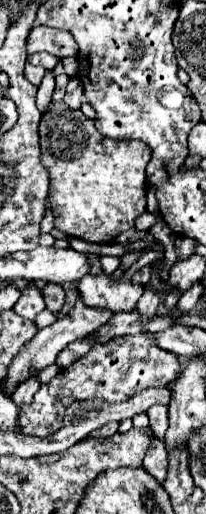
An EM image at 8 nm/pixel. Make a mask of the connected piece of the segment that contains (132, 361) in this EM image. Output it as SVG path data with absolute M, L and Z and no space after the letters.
M139 332L135 336L113 338L107 344L95 344L85 356L63 368L49 384L41 384L41 390L35 394L33 404L21 408L19 426L23 434L39 438L51 436L53 432L57 432L57 428L61 428L67 406L77 400L101 398L107 402L123 402L145 388L171 386L181 374L181 364L177 356L173 356L173 352L157 348L153 340L155 336L151 332Z

